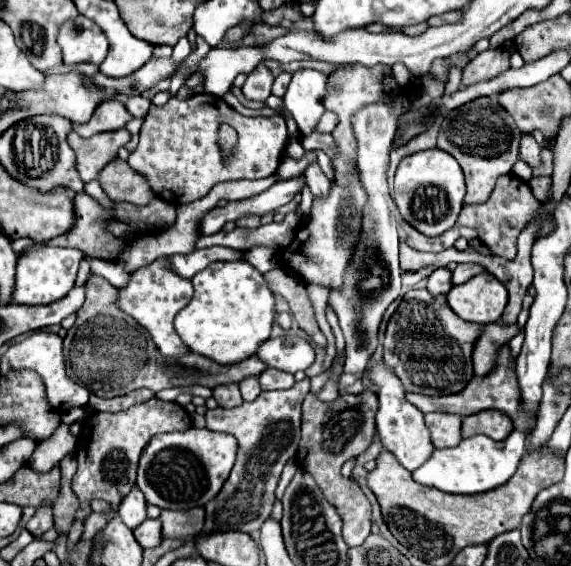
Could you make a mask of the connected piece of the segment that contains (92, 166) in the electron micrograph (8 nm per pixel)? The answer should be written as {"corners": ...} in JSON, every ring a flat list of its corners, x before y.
{"corners":[[127,129,97,133,89,139,83,139,75,131,71,131,67,135,67,143,75,151,75,167,83,183,97,179,99,171,117,157,119,147,123,147,129,139,131,135,127,133]]}

